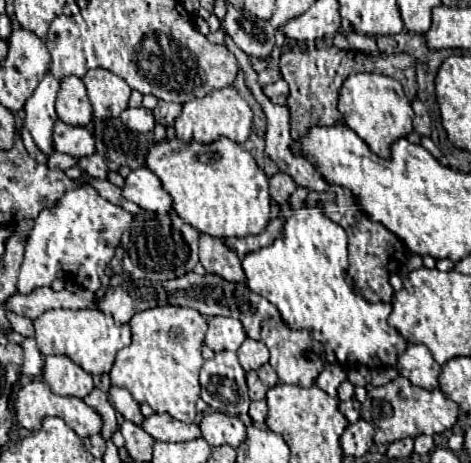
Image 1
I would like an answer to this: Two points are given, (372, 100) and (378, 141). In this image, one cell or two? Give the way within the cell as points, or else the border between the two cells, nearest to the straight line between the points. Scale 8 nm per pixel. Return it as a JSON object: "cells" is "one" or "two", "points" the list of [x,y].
{"cells":"one","points":[[377,111]]}

